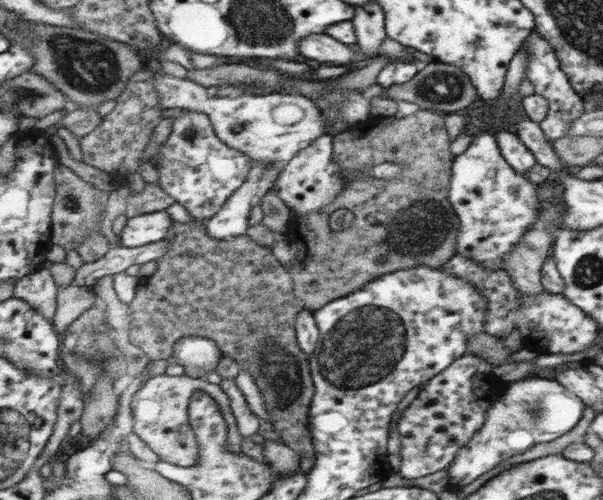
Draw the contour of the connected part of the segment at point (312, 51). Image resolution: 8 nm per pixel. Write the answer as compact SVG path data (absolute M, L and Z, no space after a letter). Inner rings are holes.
M326 33L303 38L299 42L299 51L301 59L317 65L331 63L353 68L352 62L357 58L357 52Z

